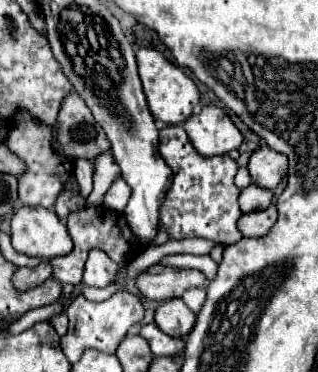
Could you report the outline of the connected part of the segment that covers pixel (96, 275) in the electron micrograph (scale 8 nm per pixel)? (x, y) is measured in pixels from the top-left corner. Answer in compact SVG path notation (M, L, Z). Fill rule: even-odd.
M95 248L91 250L87 264L85 264L85 274L83 274L83 282L87 286L95 286L95 288L103 288L107 284L111 284L115 280L115 276L129 264L131 260L125 262L113 262L103 250Z

